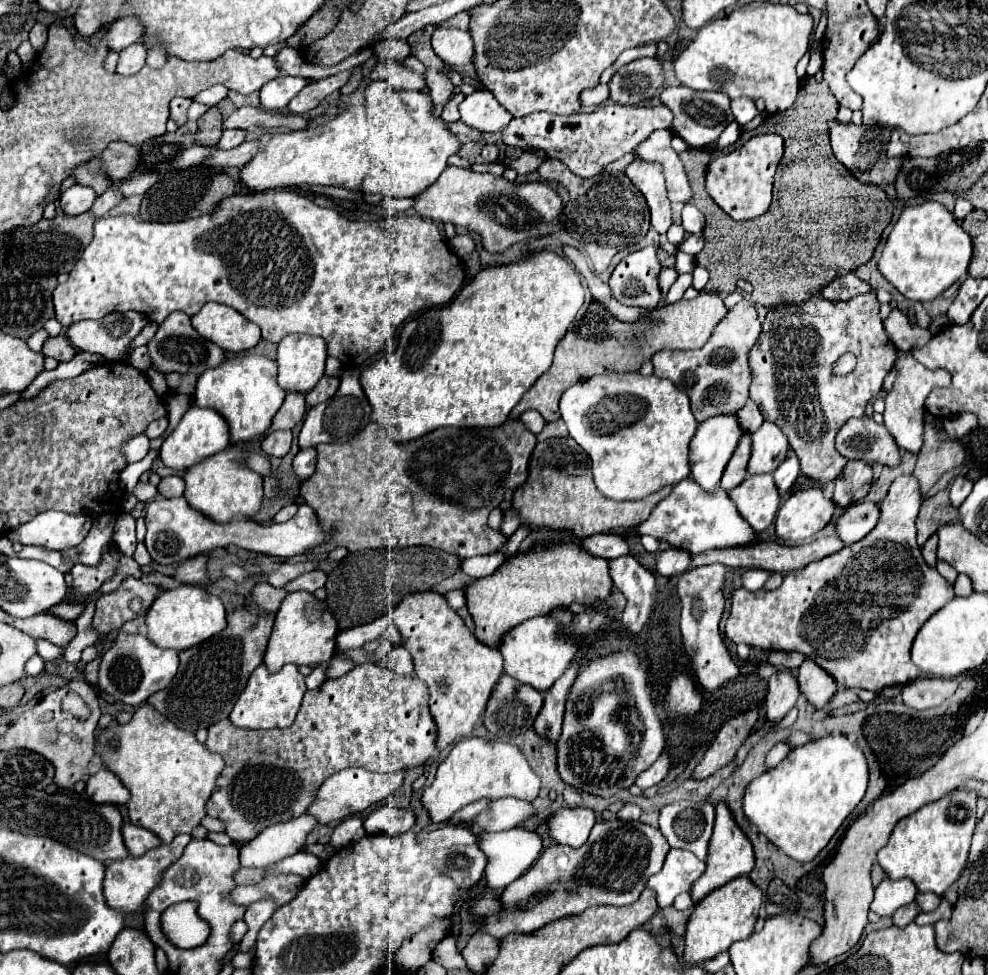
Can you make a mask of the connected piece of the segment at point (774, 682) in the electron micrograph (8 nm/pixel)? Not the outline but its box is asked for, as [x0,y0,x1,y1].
[766,671,800,723]

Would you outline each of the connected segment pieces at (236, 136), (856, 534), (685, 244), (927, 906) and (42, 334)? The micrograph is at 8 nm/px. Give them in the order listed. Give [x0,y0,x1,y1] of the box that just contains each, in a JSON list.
[[216,129,246,151],[836,501,878,545],[680,233,704,255],[916,893,942,911],[26,329,50,351]]

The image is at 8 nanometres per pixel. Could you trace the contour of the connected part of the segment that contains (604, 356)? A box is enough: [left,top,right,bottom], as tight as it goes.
[512,293,728,421]

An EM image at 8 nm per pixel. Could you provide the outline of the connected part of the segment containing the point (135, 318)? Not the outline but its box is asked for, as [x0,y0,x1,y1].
[68,313,148,361]

